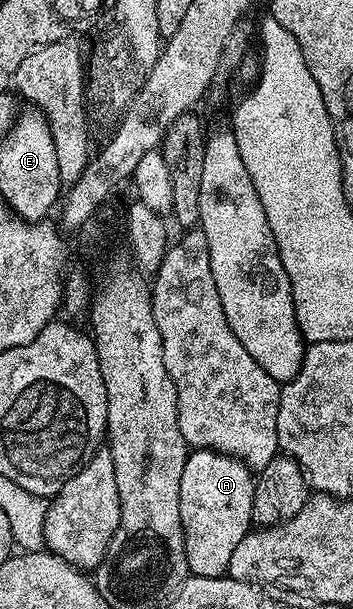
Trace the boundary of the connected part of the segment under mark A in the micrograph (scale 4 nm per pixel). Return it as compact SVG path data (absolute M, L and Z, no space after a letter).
M203 449L189 454L182 469L180 516L186 561L192 575L219 579L227 572L234 549L253 526L255 488L254 472L243 459Z

